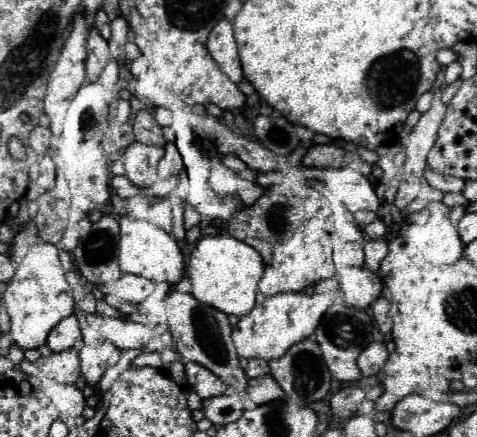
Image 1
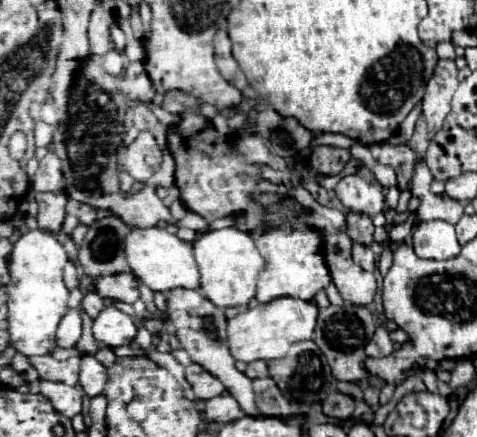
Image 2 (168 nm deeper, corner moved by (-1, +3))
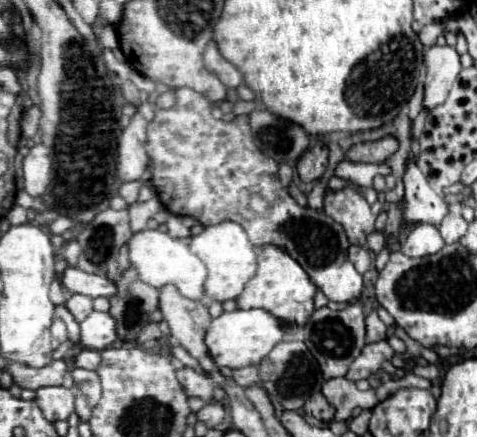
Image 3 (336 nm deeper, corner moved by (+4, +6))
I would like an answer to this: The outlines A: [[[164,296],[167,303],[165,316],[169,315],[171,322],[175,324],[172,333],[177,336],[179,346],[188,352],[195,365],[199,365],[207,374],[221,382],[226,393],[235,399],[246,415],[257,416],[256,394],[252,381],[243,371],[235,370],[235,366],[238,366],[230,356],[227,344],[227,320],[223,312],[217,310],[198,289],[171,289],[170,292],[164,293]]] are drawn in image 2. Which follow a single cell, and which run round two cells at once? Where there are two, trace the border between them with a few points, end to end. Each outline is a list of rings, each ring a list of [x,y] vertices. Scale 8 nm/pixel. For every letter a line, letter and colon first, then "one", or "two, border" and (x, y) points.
A: one

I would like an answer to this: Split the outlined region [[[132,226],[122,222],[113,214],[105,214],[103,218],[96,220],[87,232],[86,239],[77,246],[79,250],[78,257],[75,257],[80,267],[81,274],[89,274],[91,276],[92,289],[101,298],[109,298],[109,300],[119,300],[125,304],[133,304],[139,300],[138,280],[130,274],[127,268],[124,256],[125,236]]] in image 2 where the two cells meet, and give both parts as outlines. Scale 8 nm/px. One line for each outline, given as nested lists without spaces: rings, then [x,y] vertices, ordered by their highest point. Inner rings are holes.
[[[105,214],[103,218],[96,220],[87,232],[86,239],[77,246],[79,250],[78,257],[75,257],[80,267],[81,274],[89,274],[91,281],[109,276],[110,274],[118,274],[118,272],[128,271],[126,259],[124,256],[125,236],[132,226],[122,222],[113,214]]]
[[[129,271],[103,276],[93,280],[92,284],[95,284],[92,289],[101,298],[119,300],[119,302],[125,302],[125,304],[133,304],[140,298],[138,280]]]

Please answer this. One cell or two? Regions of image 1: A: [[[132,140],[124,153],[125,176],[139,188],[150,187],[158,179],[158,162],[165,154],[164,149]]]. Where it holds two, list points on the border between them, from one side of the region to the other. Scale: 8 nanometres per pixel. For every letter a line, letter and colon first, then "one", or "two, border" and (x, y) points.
A: one

